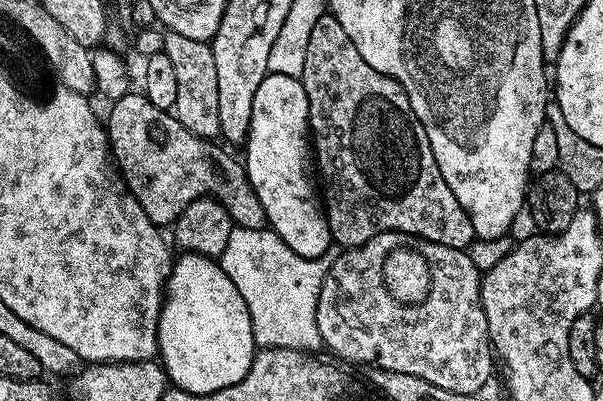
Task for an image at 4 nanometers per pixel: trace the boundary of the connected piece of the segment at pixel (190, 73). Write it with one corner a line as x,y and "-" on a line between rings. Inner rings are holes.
171,32
165,33
162,52
170,56
170,64
178,79
178,100
174,107
176,119
199,138
215,139
220,132
218,120
218,72
214,65
214,52
208,42
190,40

